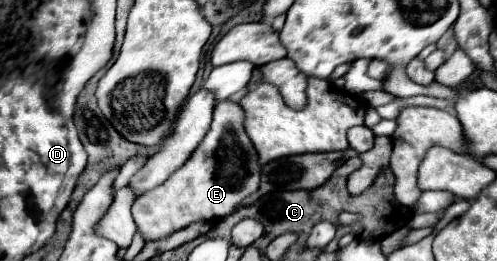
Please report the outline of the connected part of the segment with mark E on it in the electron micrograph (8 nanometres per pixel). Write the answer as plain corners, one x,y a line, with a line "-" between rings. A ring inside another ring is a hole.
221,101
213,111
213,123
189,161
179,167
161,187
147,191
133,203
133,219
145,243
169,237
195,221
223,219
239,209
245,197
259,187
261,165
257,151
243,127
245,113
237,101

